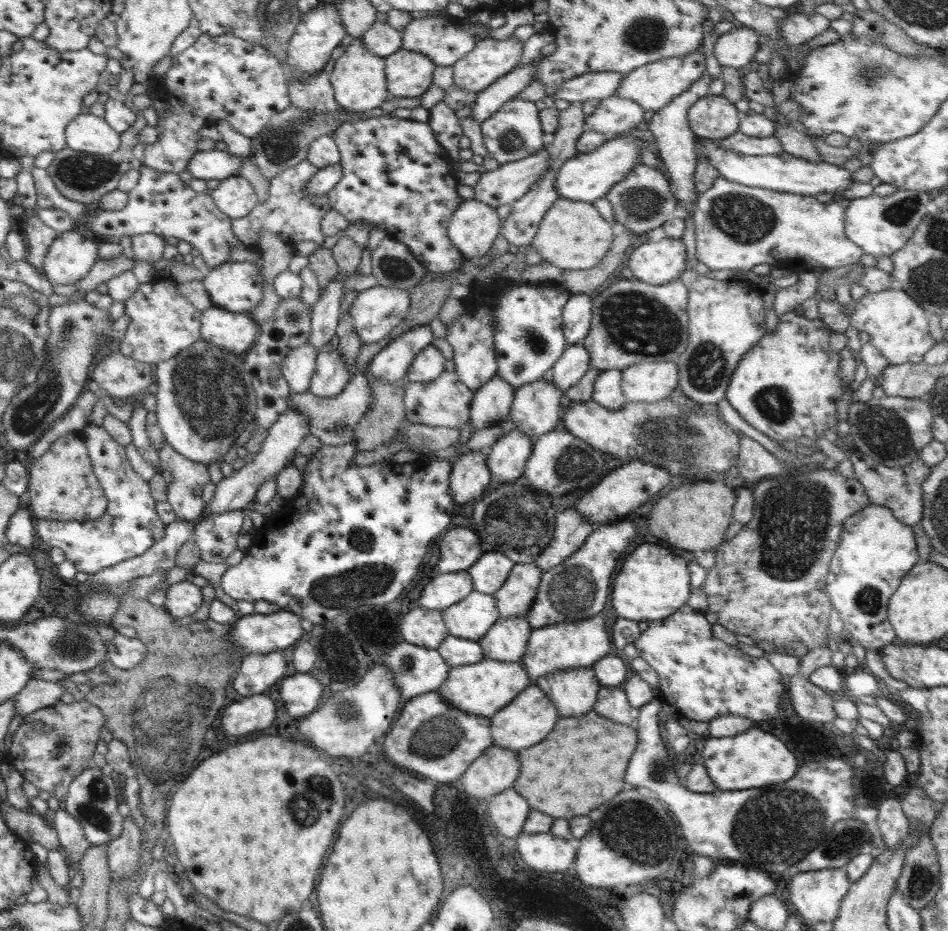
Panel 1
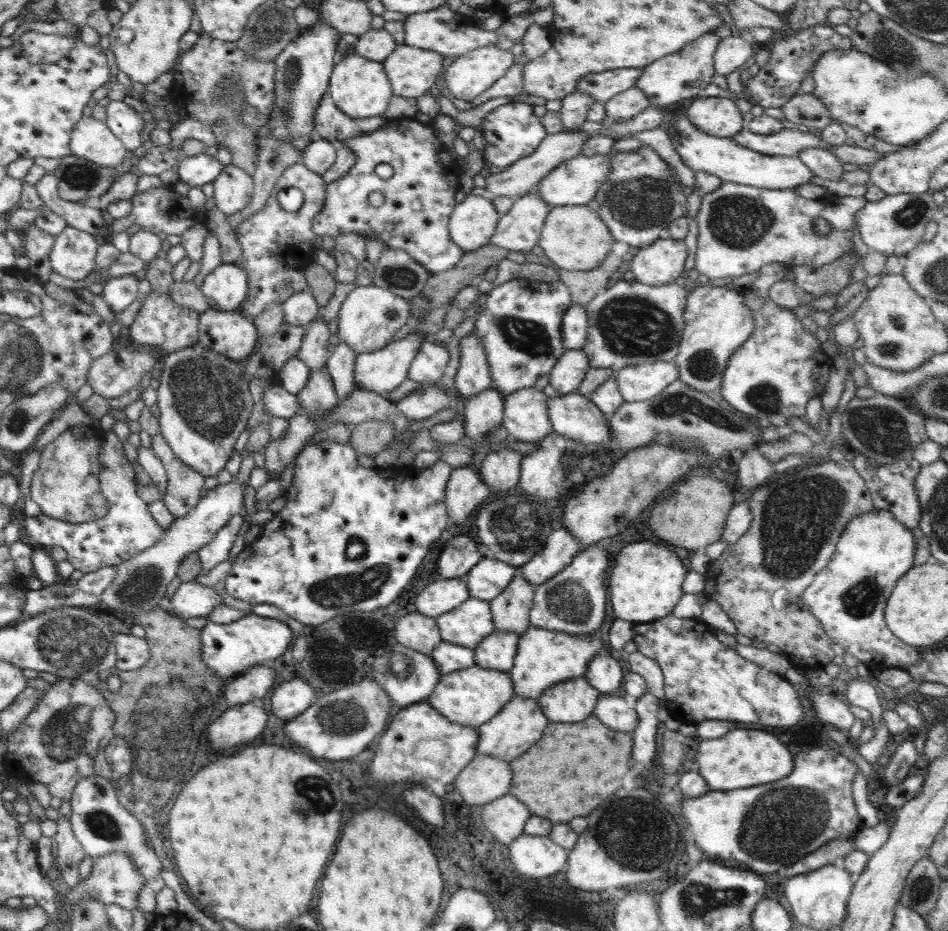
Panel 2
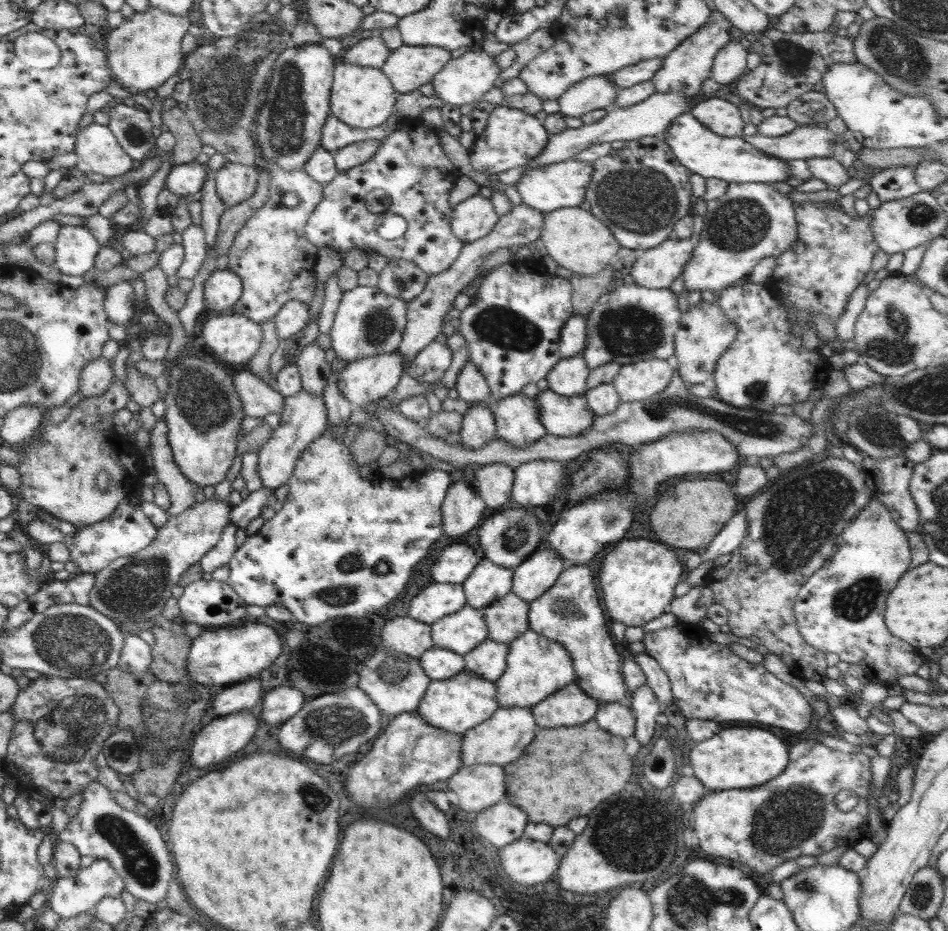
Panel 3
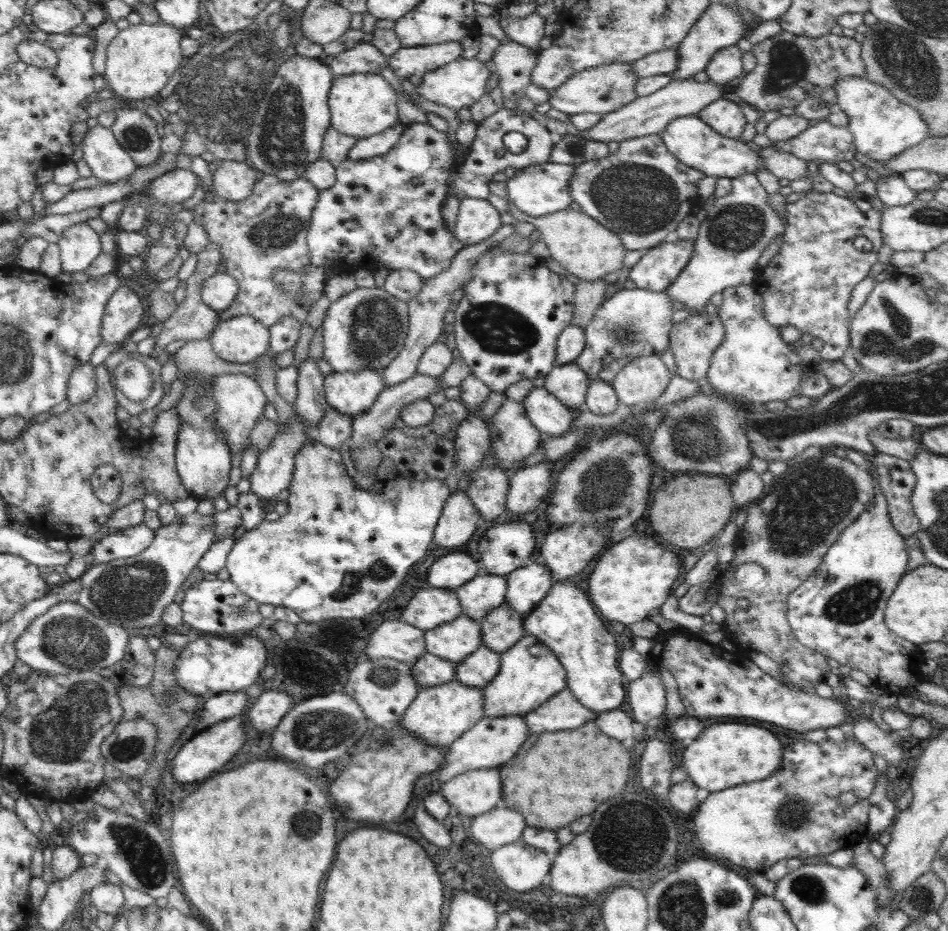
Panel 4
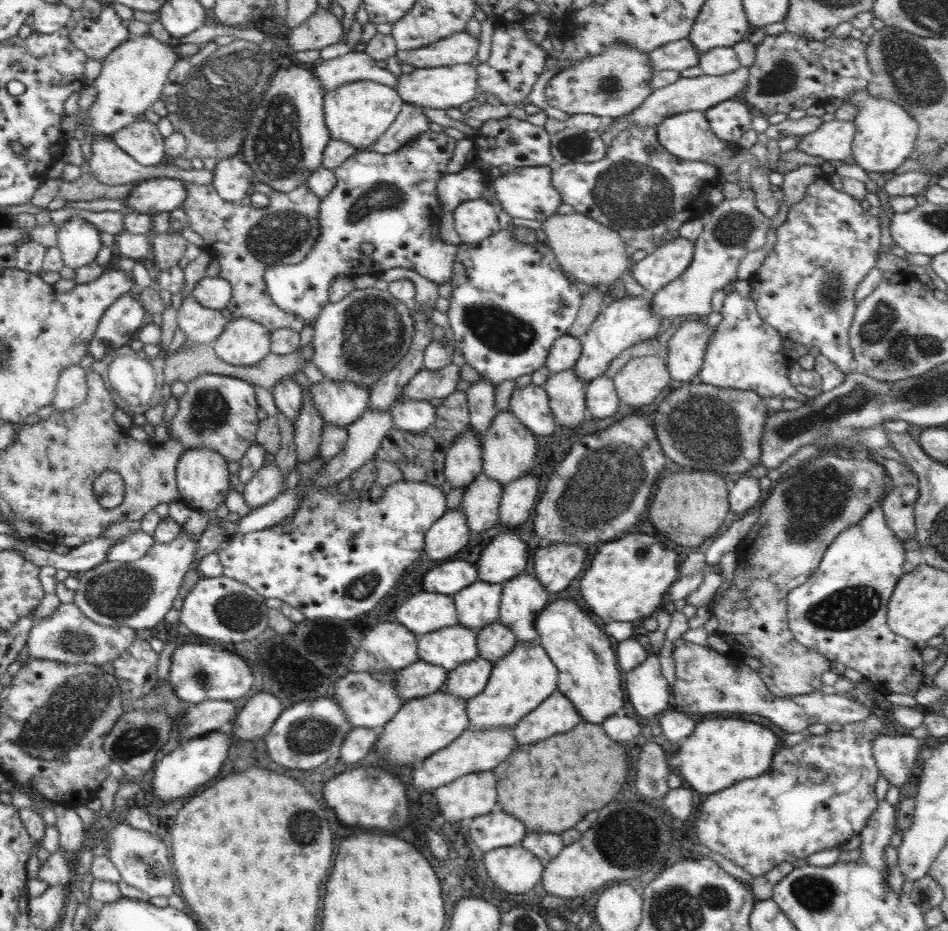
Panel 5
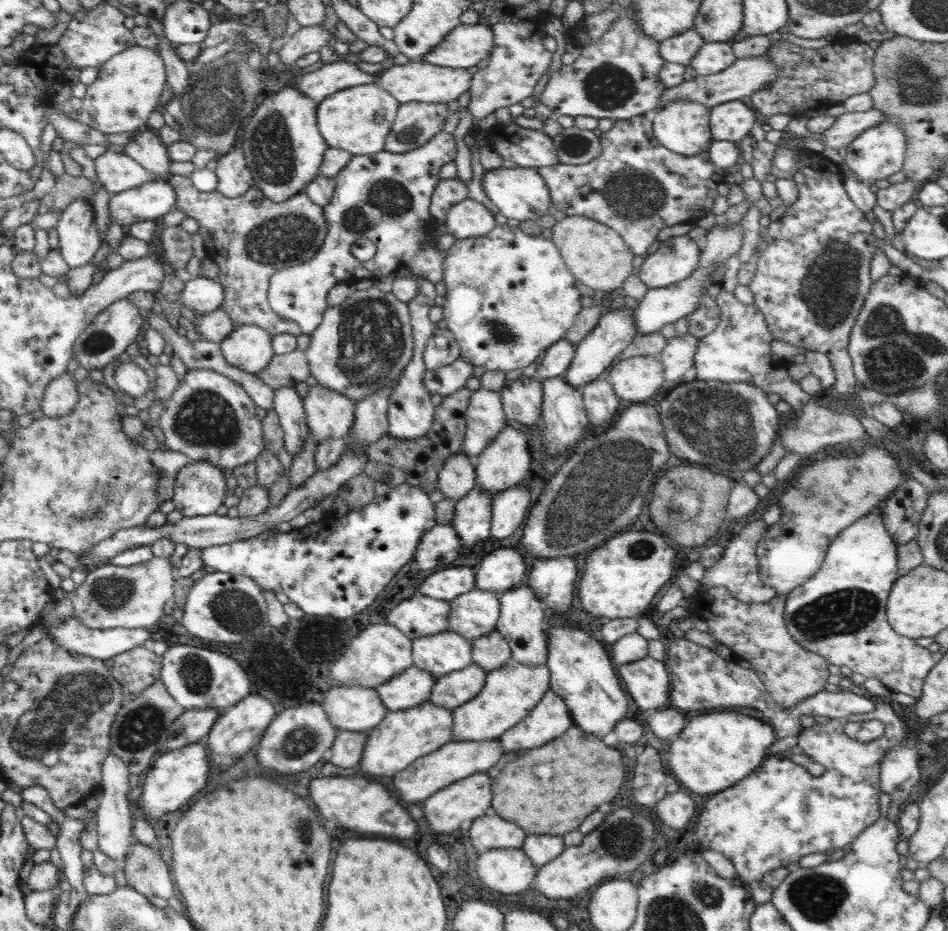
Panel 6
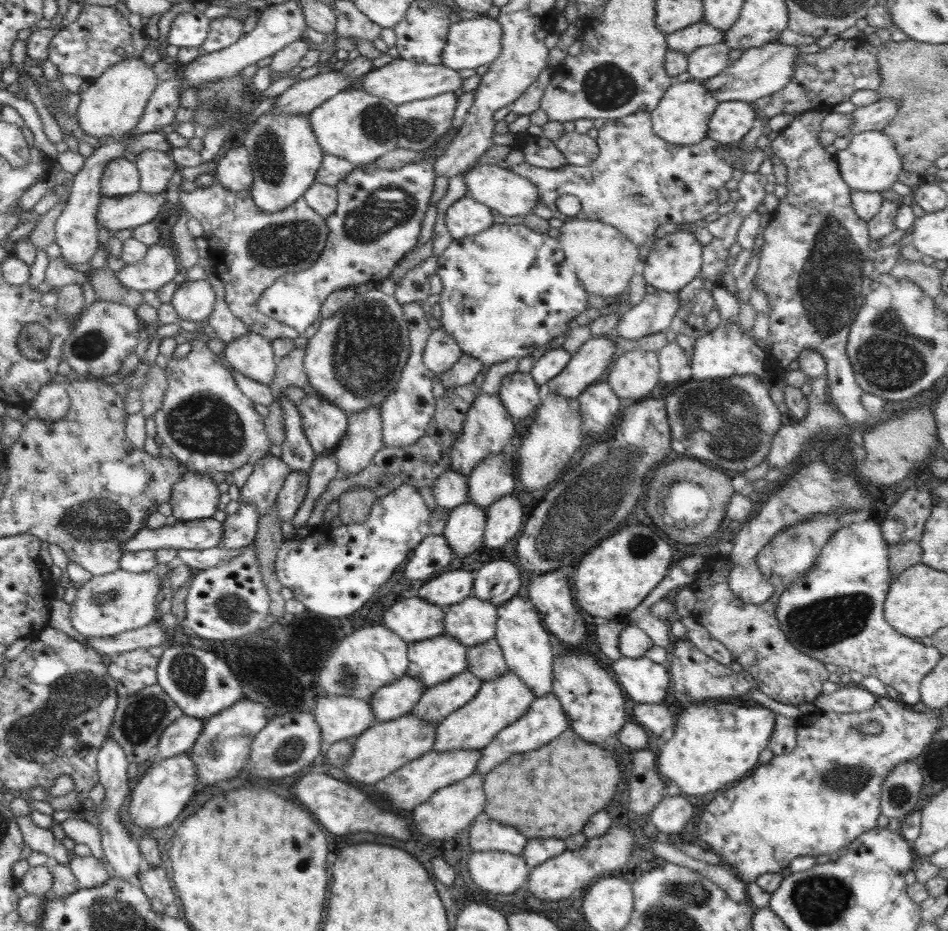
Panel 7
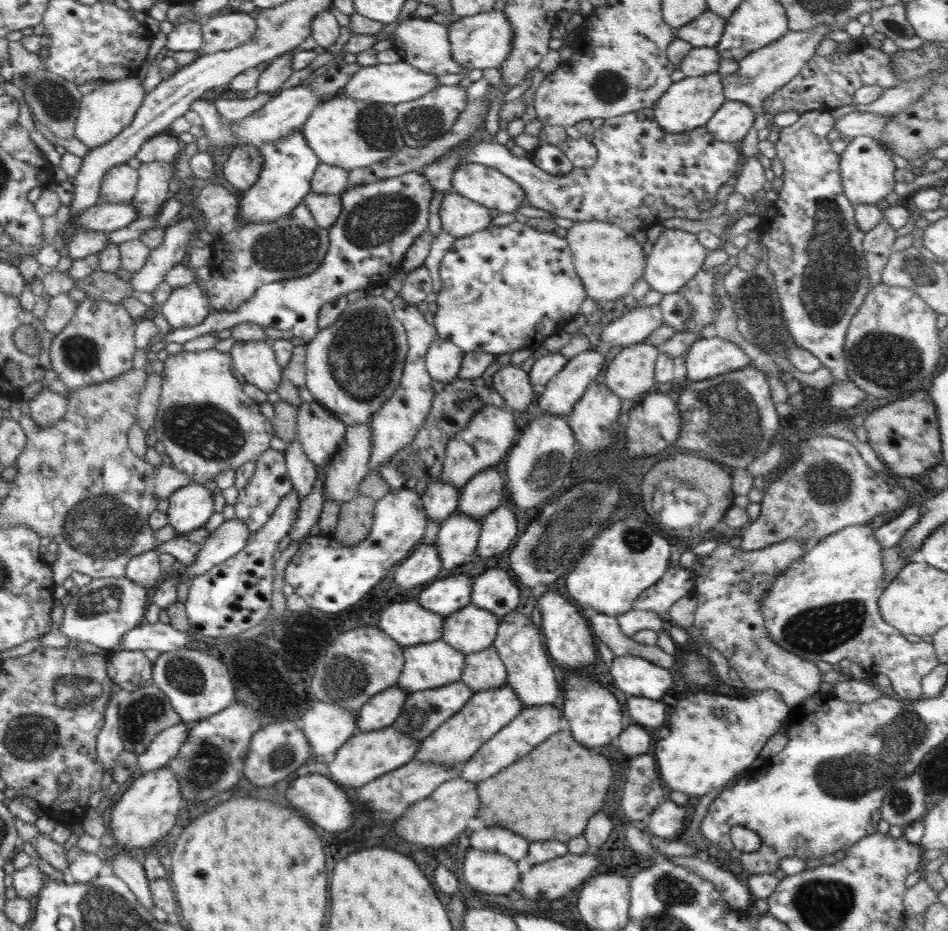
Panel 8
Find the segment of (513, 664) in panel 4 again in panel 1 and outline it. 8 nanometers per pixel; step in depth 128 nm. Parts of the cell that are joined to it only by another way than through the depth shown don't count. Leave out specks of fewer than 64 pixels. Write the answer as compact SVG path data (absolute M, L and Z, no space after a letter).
M598 613L576 622L563 622L533 628L527 642L526 652L520 661L529 674L531 685L536 685L536 681L546 673L580 667L591 668L610 650L612 650L612 641L606 633L604 615Z

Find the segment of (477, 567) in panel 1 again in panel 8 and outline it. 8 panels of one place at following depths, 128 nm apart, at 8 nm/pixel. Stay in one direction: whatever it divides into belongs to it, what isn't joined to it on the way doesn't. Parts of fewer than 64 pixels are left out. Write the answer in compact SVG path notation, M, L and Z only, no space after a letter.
M470 603L462 610L443 617L443 635L453 649L465 655L493 646L499 620L494 613Z

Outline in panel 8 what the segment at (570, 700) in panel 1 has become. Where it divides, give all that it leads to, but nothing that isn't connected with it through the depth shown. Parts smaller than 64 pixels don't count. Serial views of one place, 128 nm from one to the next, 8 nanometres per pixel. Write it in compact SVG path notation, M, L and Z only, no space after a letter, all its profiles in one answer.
M554 705L523 707L520 714L516 715L516 718L513 718L503 729L492 735L492 738L489 738L464 763L460 777L464 778L464 780L477 783L486 780L490 776L498 774L502 768L506 768L512 762L516 762L518 758L522 758L528 752L532 752L532 748L536 748L540 742L544 742L548 736L552 736L554 732L558 732L564 726L565 722L562 719L562 714Z

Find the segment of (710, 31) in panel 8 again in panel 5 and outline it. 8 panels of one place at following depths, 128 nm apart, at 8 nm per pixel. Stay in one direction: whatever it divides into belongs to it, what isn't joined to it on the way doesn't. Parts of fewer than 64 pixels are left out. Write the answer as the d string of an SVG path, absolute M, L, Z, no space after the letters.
M681 38L675 42L668 42L648 53L652 69L681 70L698 65L700 55L694 49L689 38Z

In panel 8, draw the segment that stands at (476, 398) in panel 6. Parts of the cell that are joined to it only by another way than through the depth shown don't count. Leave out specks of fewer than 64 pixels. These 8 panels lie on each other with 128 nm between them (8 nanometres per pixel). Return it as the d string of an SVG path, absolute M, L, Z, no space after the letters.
M486 405L472 416L464 430L447 443L442 475L439 480L452 484L460 491L474 474L496 468L507 457L519 433L520 430L514 423L512 411L506 406Z

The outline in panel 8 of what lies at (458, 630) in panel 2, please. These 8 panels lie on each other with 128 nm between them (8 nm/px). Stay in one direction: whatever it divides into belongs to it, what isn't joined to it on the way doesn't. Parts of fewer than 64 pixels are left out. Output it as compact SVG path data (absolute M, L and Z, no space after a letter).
M445 640L412 645L403 648L404 668L398 679L398 686L407 694L417 690L438 688L461 680L465 665L465 654L453 649Z

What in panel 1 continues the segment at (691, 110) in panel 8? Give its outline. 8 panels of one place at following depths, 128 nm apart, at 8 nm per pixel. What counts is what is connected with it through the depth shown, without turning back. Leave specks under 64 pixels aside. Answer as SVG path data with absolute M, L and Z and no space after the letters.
M697 137L697 140L695 140L695 153L697 156L704 155L705 160L714 166L722 177L732 182L775 190L776 192L790 192L792 194L810 196L820 194L820 192L831 192L835 194L843 192L853 182L851 172L844 169L843 166L824 161L813 163L784 151L780 154L767 154L764 156L738 154L731 150L722 150L717 145L716 140Z

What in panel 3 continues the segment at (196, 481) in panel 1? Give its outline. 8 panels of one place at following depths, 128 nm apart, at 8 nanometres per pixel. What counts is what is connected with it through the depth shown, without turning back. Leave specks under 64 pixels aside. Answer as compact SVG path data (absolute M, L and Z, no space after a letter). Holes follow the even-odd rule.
M115 377L104 394L82 398L58 425L45 421L31 442L15 448L16 451L24 451L19 463L12 465L20 474L21 480L21 494L11 494L16 501L24 500L53 517L69 522L77 530L108 518L120 502L128 500L134 494L137 483L143 484L147 480L164 483L171 501L167 510L169 516L191 508L195 504L198 486L188 481L172 460L172 450L168 446L166 434L160 432L160 436L156 436L154 465L148 468L143 462L145 456L140 455L138 447L129 440L123 441L123 430L114 427L112 416L125 408L129 400L129 392ZM102 472L110 475L110 490L106 492L101 492L96 486L96 476Z

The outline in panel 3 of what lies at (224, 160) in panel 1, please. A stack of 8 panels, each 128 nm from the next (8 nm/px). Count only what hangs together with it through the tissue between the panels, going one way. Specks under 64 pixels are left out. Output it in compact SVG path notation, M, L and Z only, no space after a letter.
M196 160L181 165L175 164L170 169L164 188L179 197L189 197L192 194L196 194L204 186L209 170L211 169L208 165Z

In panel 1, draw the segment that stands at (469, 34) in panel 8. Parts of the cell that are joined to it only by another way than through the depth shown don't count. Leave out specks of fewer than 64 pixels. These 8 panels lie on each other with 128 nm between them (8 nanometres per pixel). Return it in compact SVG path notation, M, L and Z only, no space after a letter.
M401 48L385 59L387 89L392 97L416 98L432 85L437 67L428 57Z

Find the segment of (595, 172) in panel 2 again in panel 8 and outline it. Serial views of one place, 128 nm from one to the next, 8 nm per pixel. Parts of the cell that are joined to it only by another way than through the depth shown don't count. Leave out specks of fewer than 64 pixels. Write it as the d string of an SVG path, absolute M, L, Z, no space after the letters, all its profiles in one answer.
M459 161L451 181L456 193L504 214L516 215L527 197L509 176L483 164Z

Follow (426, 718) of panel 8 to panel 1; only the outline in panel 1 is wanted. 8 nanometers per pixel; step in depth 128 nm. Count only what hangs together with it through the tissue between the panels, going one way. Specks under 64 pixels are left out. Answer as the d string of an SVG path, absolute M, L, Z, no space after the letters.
M526 615L499 618L479 640L484 658L502 662L520 661L532 629Z

